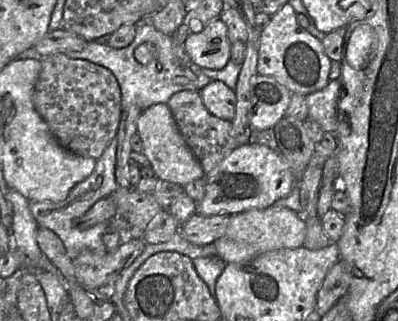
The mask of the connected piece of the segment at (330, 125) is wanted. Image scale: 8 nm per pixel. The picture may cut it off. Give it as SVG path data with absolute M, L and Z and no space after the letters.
M339 79L330 81L323 89L307 95L308 117L319 123L325 132L337 129L337 102L341 92Z

